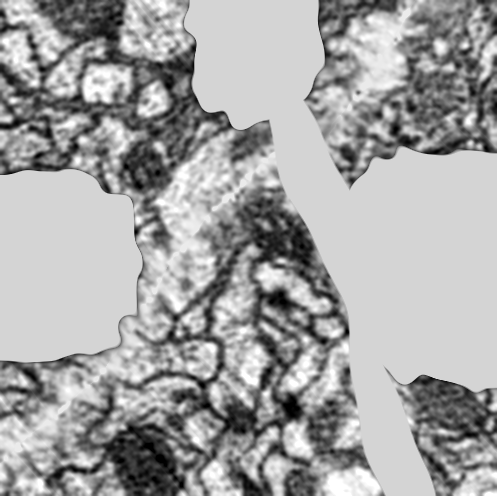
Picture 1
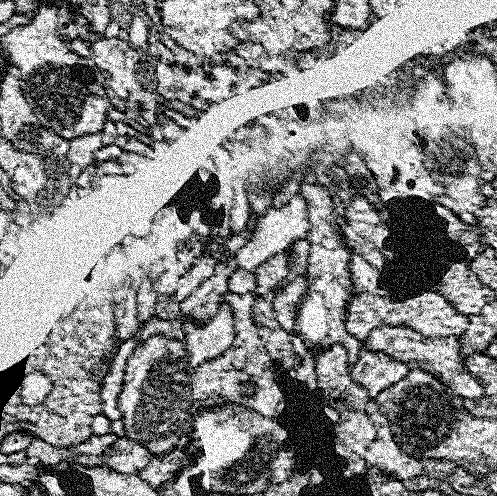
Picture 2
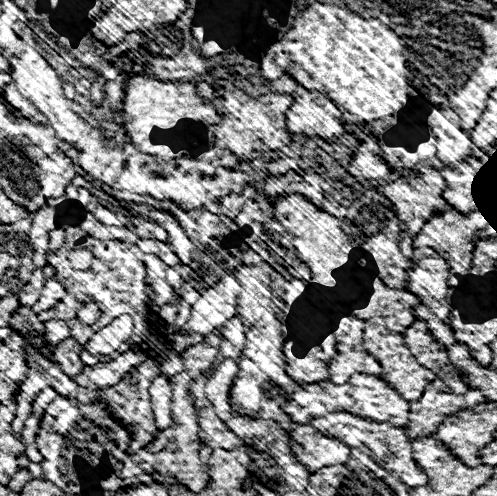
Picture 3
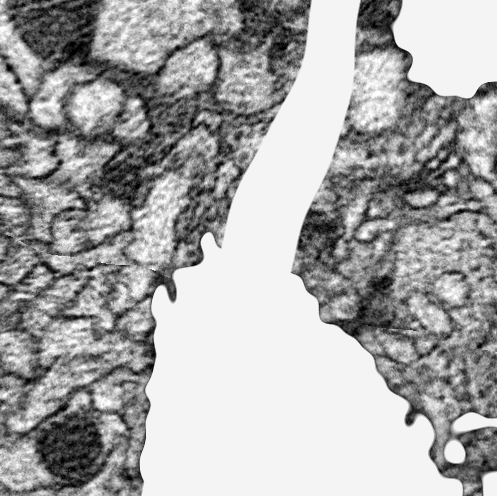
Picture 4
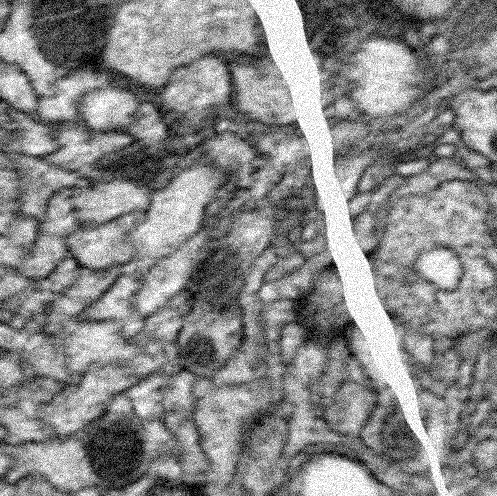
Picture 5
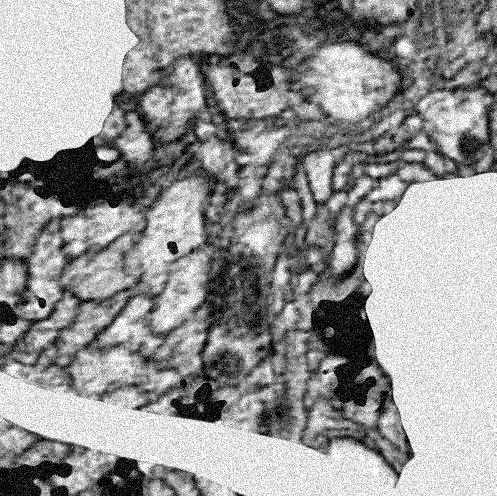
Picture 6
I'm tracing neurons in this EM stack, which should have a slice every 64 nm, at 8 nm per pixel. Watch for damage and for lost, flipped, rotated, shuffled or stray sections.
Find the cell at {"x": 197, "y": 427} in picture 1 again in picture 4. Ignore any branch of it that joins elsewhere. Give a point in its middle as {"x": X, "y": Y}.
{"x": 112, "y": 393}

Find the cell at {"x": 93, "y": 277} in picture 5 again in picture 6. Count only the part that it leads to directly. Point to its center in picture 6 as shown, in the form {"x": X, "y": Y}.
{"x": 80, "y": 332}

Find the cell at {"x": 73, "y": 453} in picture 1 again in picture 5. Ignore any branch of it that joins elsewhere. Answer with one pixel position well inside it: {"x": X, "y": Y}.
{"x": 23, "y": 420}

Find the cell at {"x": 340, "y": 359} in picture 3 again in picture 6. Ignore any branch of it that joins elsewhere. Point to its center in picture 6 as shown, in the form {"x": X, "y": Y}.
{"x": 125, "y": 330}

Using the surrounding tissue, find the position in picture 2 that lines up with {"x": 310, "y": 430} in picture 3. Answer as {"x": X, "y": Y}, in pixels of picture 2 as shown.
{"x": 375, "y": 348}

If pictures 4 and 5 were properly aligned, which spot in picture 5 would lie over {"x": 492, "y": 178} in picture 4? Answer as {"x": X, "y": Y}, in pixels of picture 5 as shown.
{"x": 486, "y": 152}

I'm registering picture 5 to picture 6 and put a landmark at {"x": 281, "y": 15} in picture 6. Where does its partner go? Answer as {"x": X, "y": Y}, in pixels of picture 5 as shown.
{"x": 342, "y": 5}

